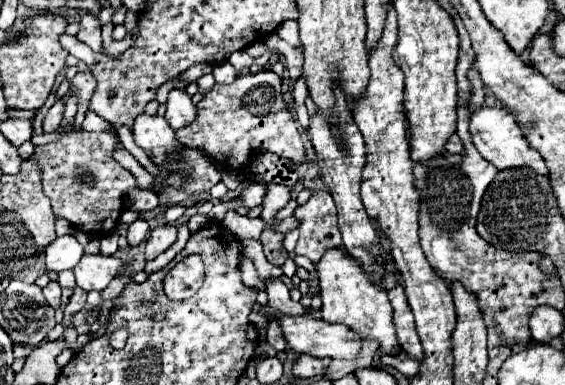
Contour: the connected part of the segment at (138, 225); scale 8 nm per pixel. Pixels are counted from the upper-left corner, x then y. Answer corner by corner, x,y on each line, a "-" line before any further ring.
135,220
131,226
129,226
129,232
127,232
127,240
129,240
129,248
135,248
143,242
145,234
149,230
149,224
145,220

